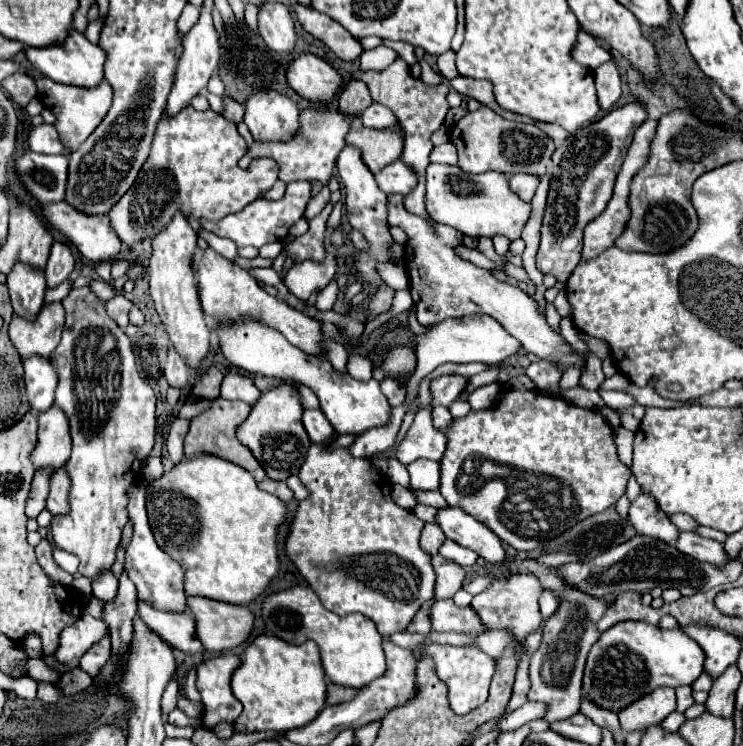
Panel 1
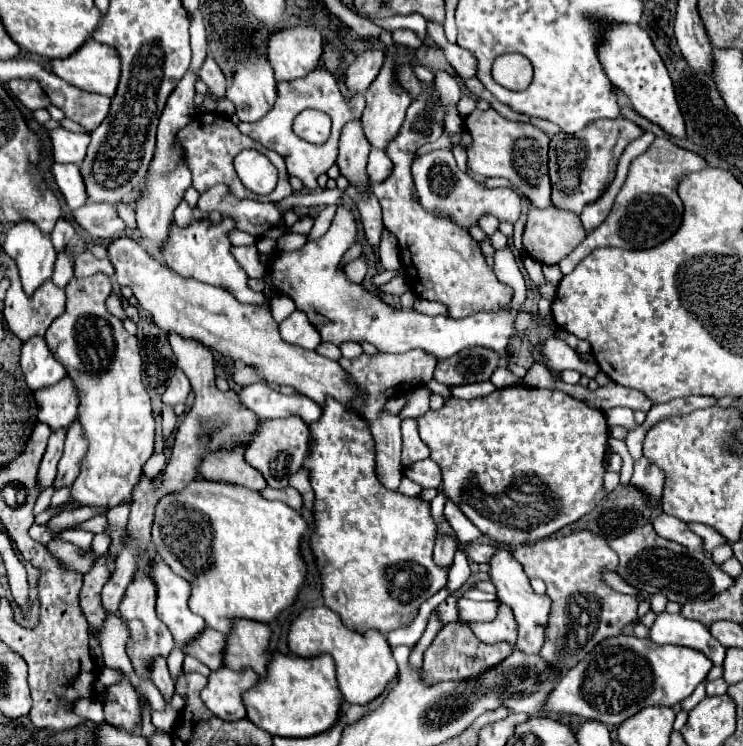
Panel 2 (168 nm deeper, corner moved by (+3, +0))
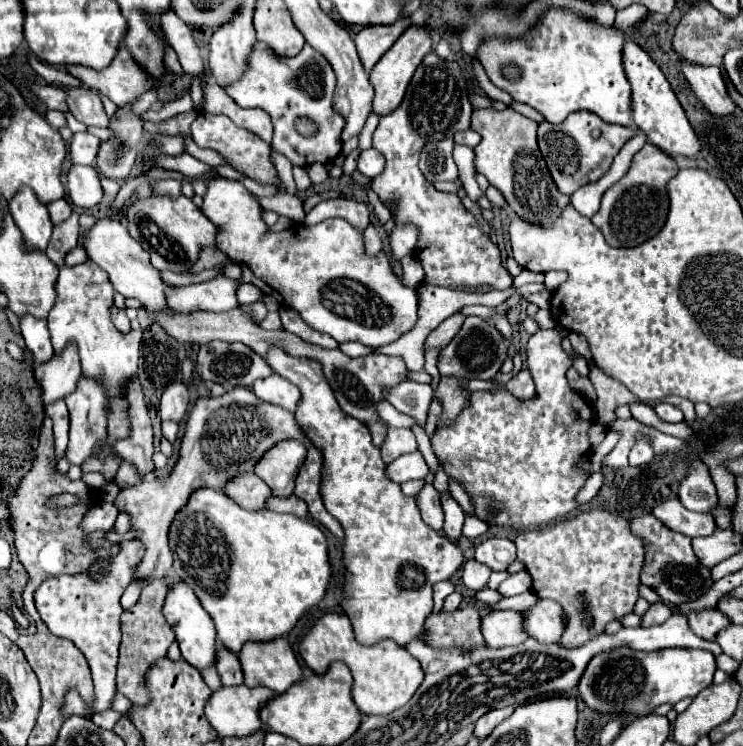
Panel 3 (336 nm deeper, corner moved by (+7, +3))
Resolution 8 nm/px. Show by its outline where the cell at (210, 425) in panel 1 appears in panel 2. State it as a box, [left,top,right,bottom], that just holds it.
[199,448,267,492]

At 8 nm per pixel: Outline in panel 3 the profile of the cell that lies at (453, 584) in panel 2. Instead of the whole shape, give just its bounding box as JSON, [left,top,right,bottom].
[441,493,465,543]

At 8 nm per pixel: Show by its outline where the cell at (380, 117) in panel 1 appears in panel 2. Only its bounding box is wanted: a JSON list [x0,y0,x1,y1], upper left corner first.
[241,64,365,190]

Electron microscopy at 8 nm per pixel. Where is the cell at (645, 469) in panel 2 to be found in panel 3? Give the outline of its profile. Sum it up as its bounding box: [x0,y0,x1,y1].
[629,437,653,467]

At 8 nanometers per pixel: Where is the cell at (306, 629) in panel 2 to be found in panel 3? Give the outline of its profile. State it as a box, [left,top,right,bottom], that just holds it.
[299,613,423,715]

